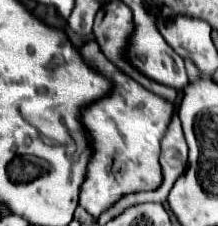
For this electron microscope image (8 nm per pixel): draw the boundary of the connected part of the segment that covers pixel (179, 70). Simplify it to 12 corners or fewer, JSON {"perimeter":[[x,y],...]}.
{"perimeter":[[135,22],[131,64],[159,84],[189,84],[155,22]]}

